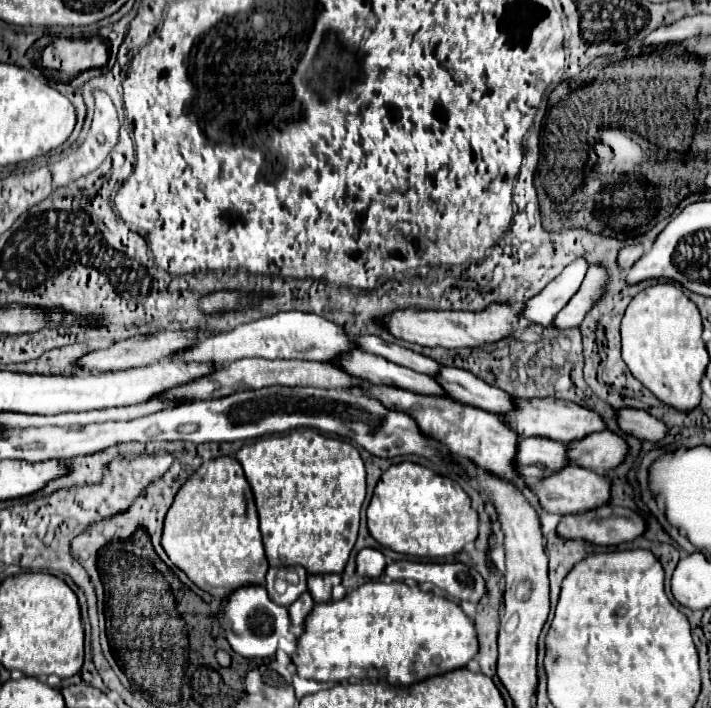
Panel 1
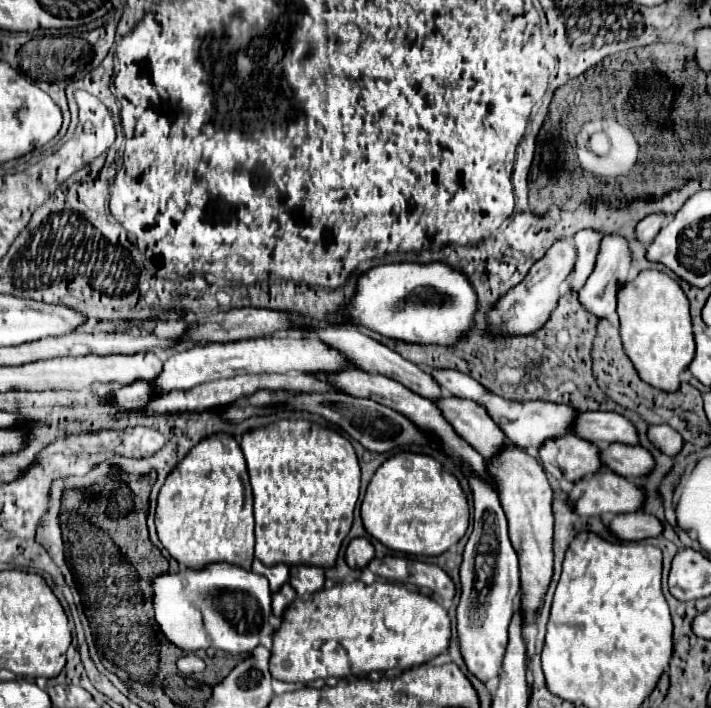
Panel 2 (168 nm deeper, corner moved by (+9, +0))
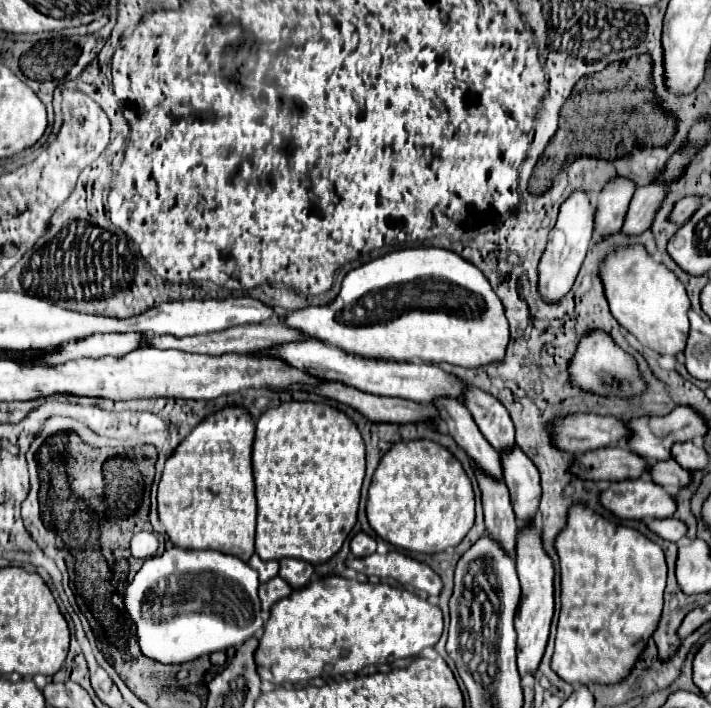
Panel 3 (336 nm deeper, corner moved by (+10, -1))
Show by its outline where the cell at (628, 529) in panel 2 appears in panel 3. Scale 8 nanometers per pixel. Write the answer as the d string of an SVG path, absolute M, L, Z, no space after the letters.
M669 517L669 519L651 519L651 521L647 521L647 527L649 527L649 531L653 531L655 535L659 535L667 541L679 541L687 531L687 527L679 519L673 519L673 517Z

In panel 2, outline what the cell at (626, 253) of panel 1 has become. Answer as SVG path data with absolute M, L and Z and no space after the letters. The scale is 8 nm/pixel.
M648 214L638 226L636 226L636 234L638 234L638 238L642 240L642 242L646 242L646 244L652 244L654 242L654 238L656 238L656 234L660 232L660 228L662 228L662 224L668 220L668 214Z

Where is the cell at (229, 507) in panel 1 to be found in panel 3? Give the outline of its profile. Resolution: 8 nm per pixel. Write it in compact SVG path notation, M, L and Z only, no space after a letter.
M221 409L201 421L167 459L157 511L167 537L185 549L215 549L247 561L255 539L255 487L251 473L253 421L245 409Z

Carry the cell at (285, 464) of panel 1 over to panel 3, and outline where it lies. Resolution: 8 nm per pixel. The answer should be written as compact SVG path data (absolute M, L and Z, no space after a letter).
M283 403L275 409L267 409L257 425L255 425L255 441L253 441L253 477L255 483L255 495L257 495L257 535L255 535L255 553L263 559L283 559L283 557L295 557L295 559L305 559L307 563L319 565L329 561L343 545L345 535L353 529L357 521L357 507L359 507L359 497L361 497L361 483L365 477L365 445L363 439L355 427L355 423L341 411L329 407L329 405L319 405L319 403Z

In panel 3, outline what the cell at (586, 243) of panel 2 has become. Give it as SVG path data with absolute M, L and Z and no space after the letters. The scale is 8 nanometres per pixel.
M613 179L605 185L597 199L593 243L601 243L601 239L611 237L621 229L633 193L635 187L629 179Z

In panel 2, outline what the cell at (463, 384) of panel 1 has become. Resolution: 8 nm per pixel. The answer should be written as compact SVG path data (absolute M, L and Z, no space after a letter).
M490 394L486 398L486 410L498 424L502 432L510 438L514 446L518 446L520 451L538 458L538 450L546 440L554 440L566 434L572 434L574 422L578 418L578 410L570 404L556 404L556 402L544 402L544 400L534 400L534 402L504 402L504 398L498 398L496 394Z

